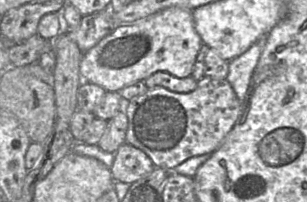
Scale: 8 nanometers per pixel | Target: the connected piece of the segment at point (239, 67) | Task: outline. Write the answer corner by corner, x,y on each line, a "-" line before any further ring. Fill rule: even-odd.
260,38
243,54
229,61
229,71
226,80
231,84
241,102
248,91
264,45
265,38

